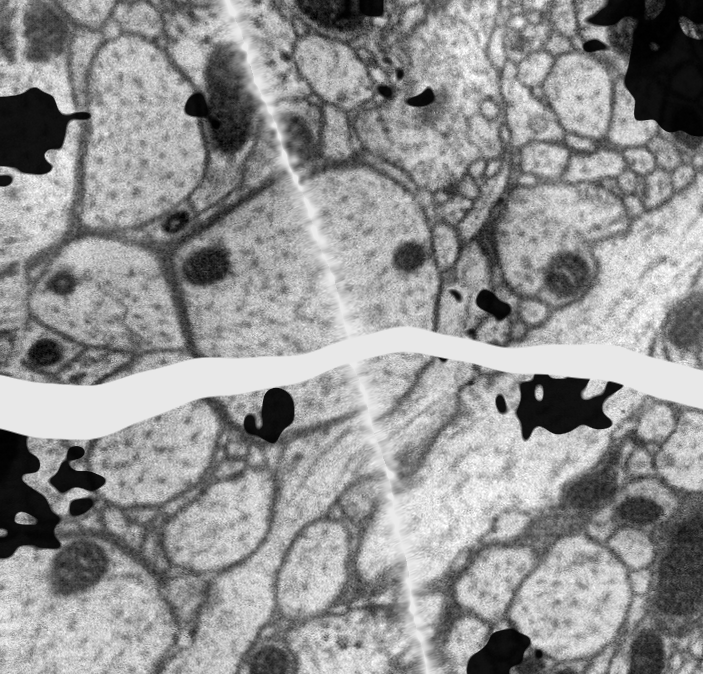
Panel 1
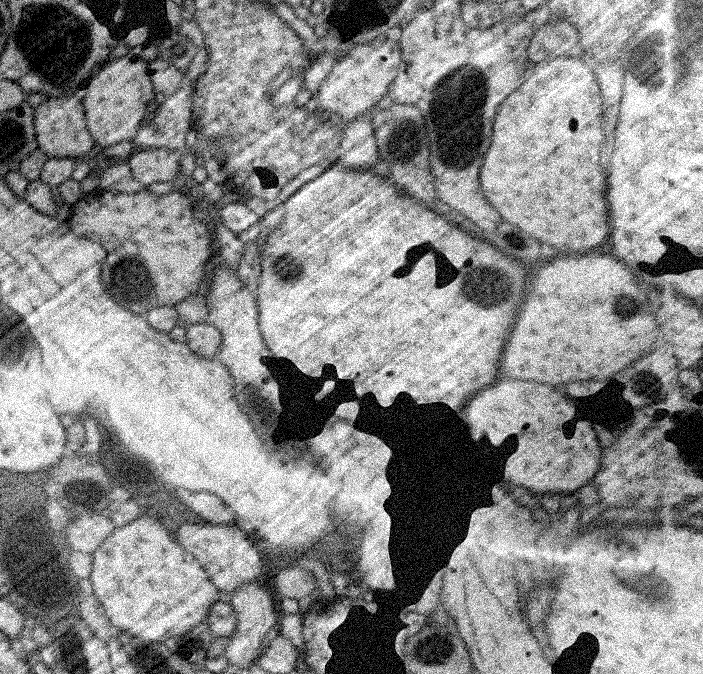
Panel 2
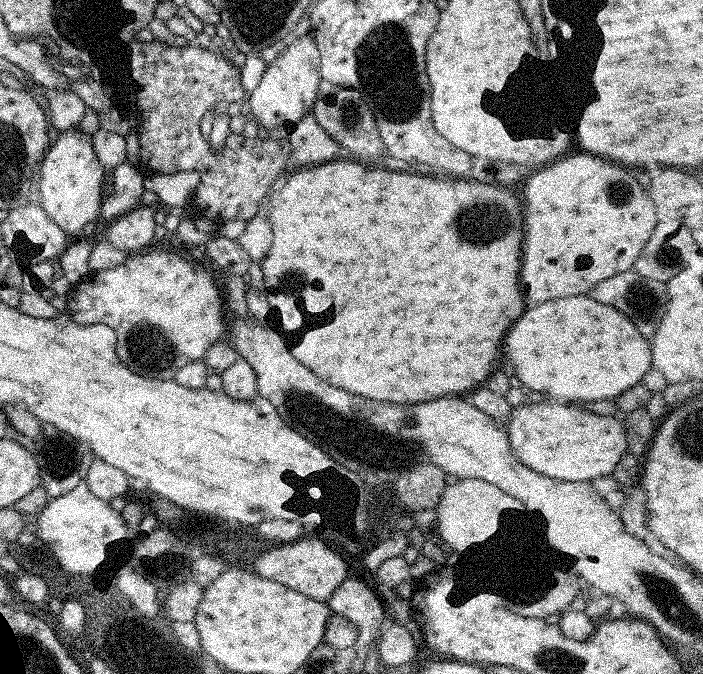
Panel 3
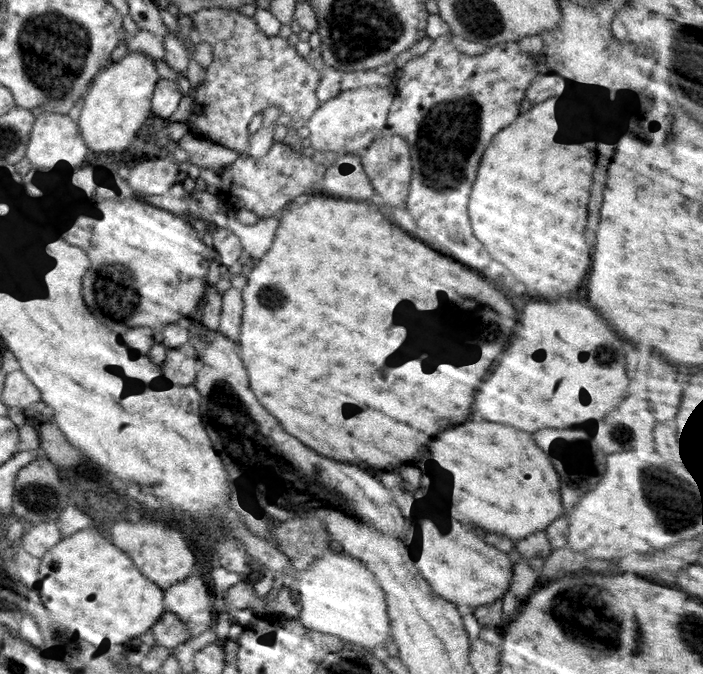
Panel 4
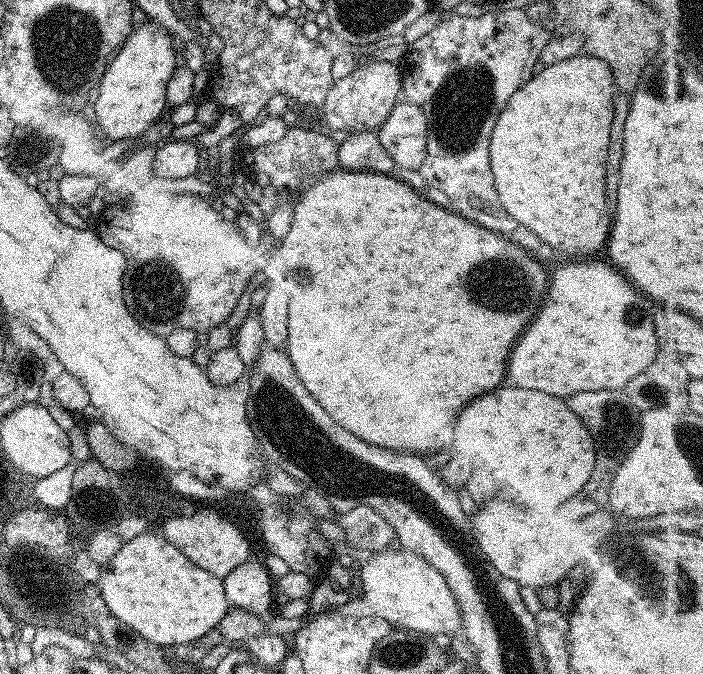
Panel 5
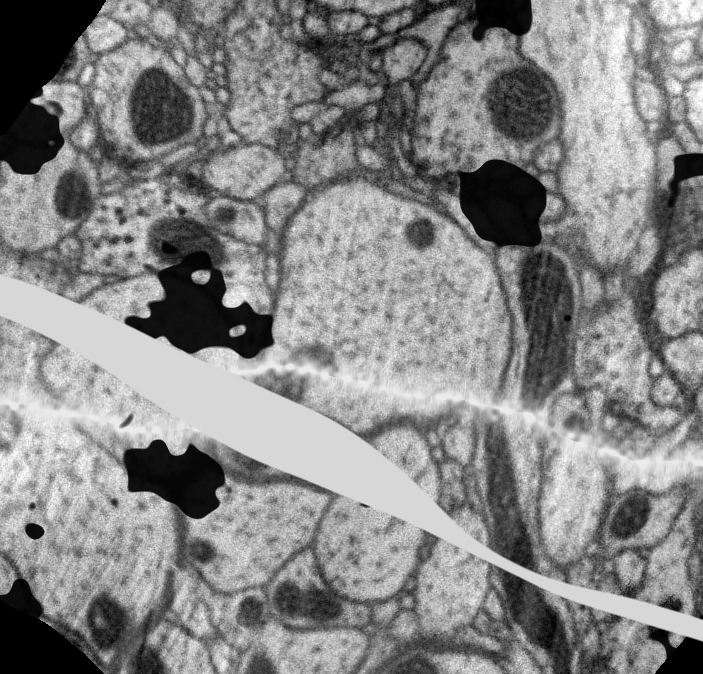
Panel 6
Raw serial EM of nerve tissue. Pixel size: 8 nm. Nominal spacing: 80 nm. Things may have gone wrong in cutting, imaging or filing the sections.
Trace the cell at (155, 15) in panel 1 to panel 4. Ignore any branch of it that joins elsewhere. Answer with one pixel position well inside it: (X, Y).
(553, 84)

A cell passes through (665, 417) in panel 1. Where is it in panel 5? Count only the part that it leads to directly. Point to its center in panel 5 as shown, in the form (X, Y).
(69, 394)

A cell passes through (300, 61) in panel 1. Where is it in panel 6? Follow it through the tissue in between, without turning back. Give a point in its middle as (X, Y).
(244, 173)

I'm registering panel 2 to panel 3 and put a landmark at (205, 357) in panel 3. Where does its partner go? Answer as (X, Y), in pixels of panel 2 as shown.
(182, 310)

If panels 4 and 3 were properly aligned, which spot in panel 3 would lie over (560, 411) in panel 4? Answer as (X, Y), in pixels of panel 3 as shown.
(606, 265)

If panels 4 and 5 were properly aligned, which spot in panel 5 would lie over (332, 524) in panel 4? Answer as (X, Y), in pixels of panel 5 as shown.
(386, 508)

